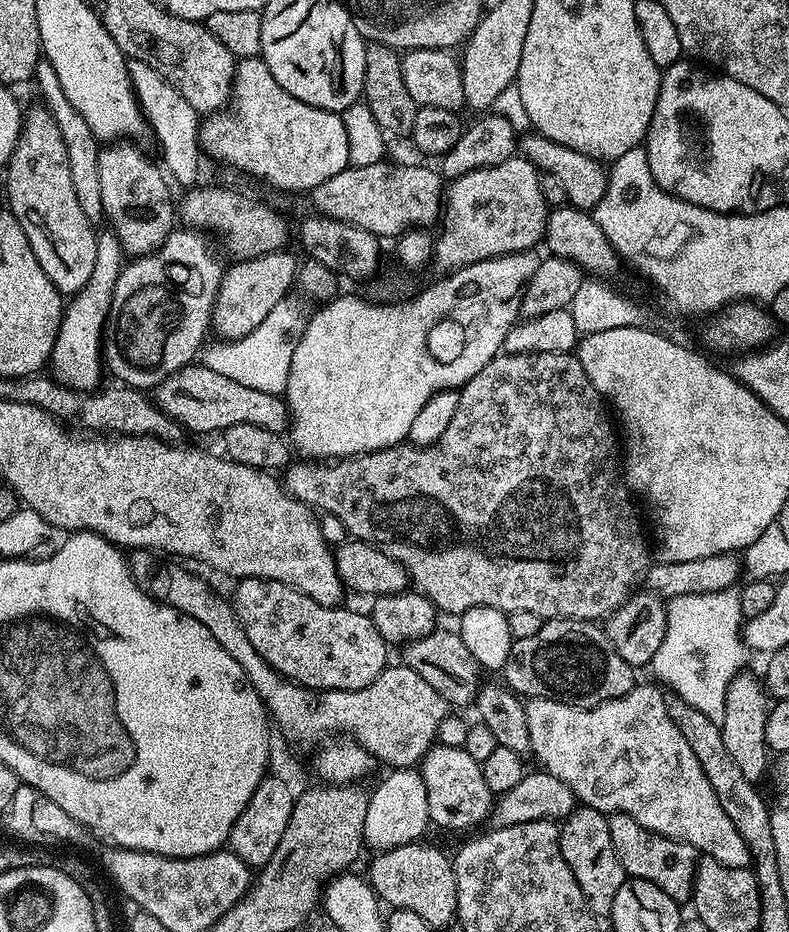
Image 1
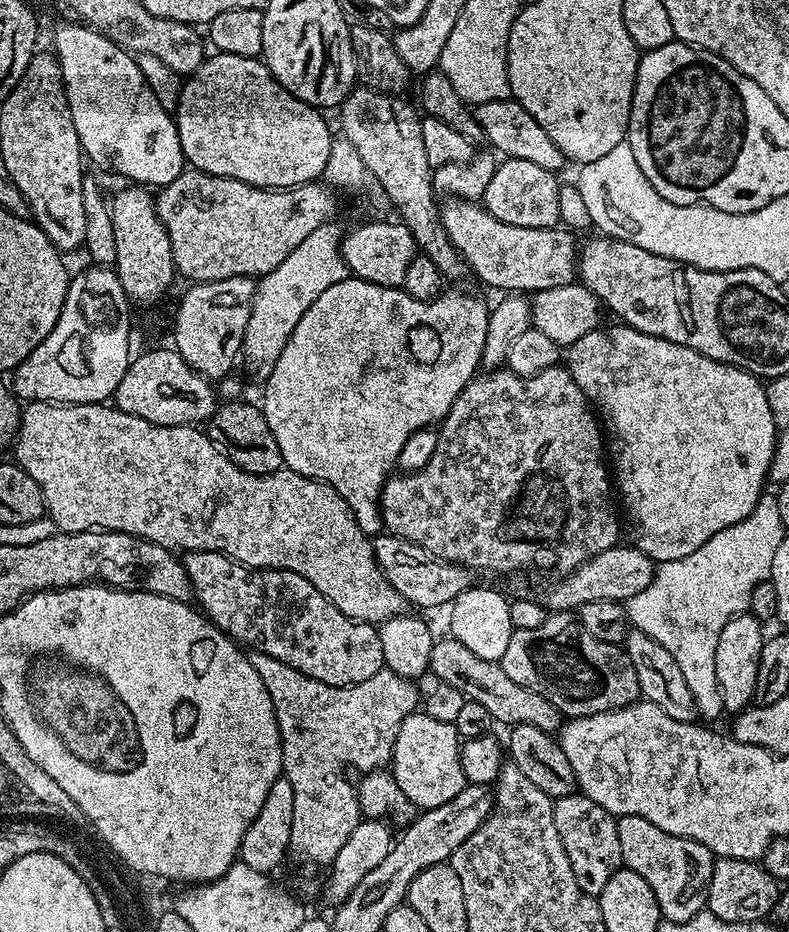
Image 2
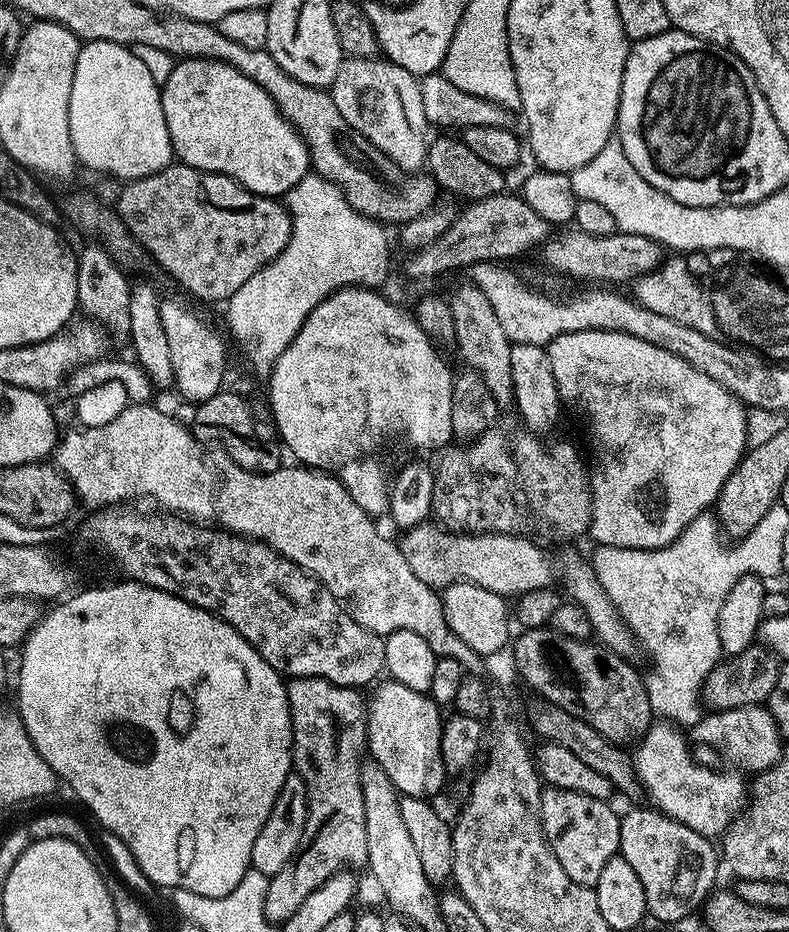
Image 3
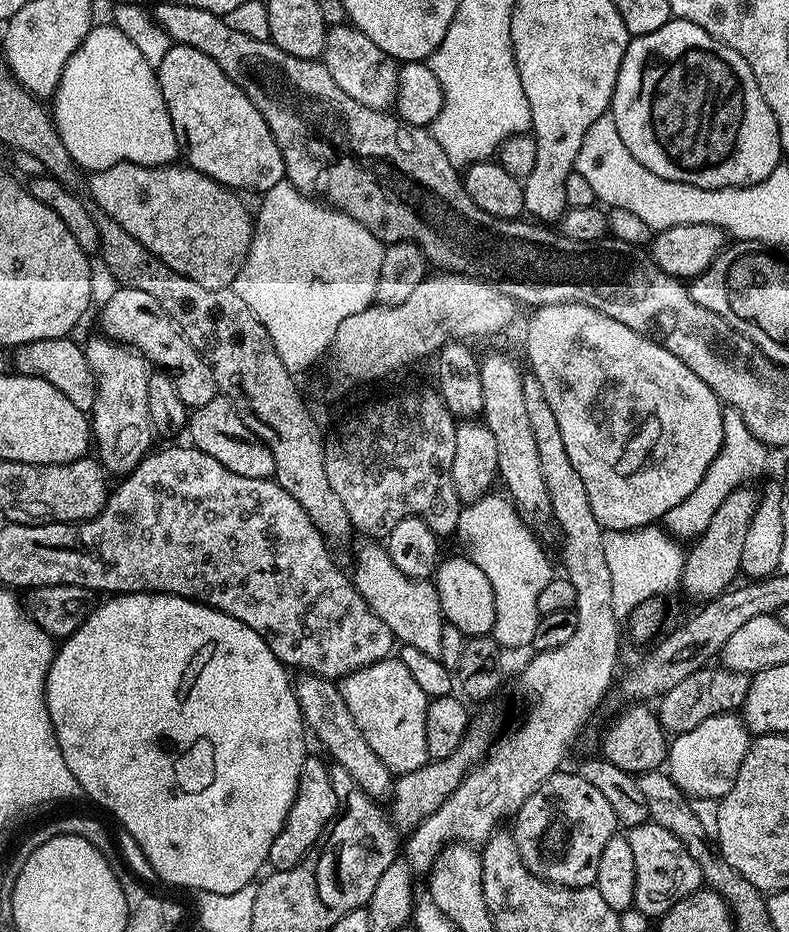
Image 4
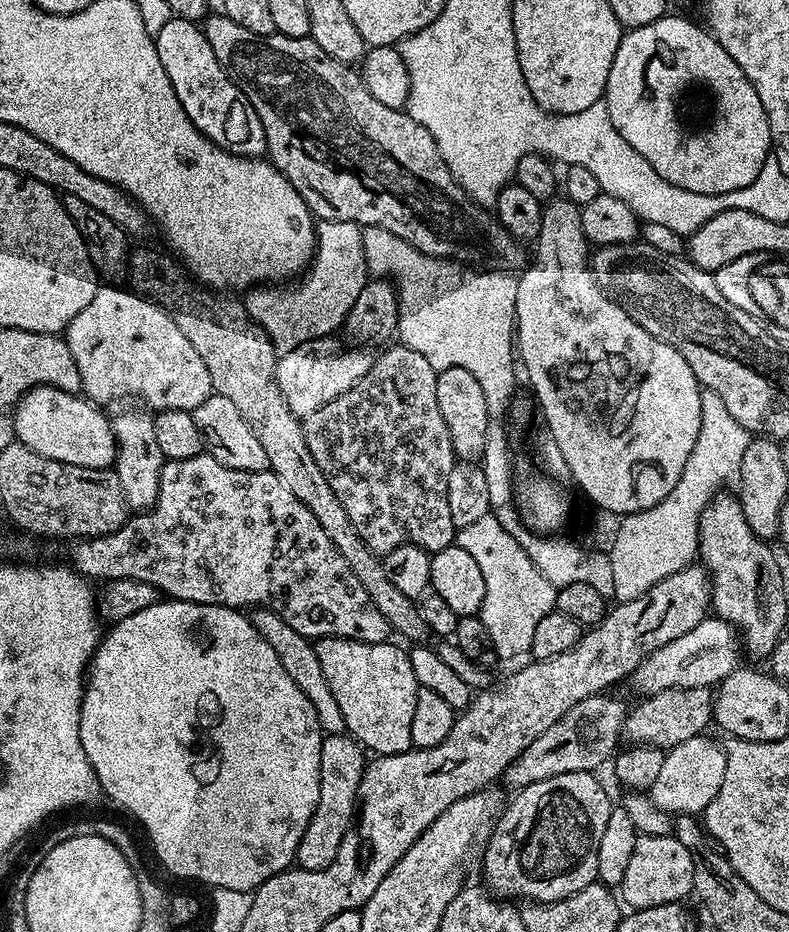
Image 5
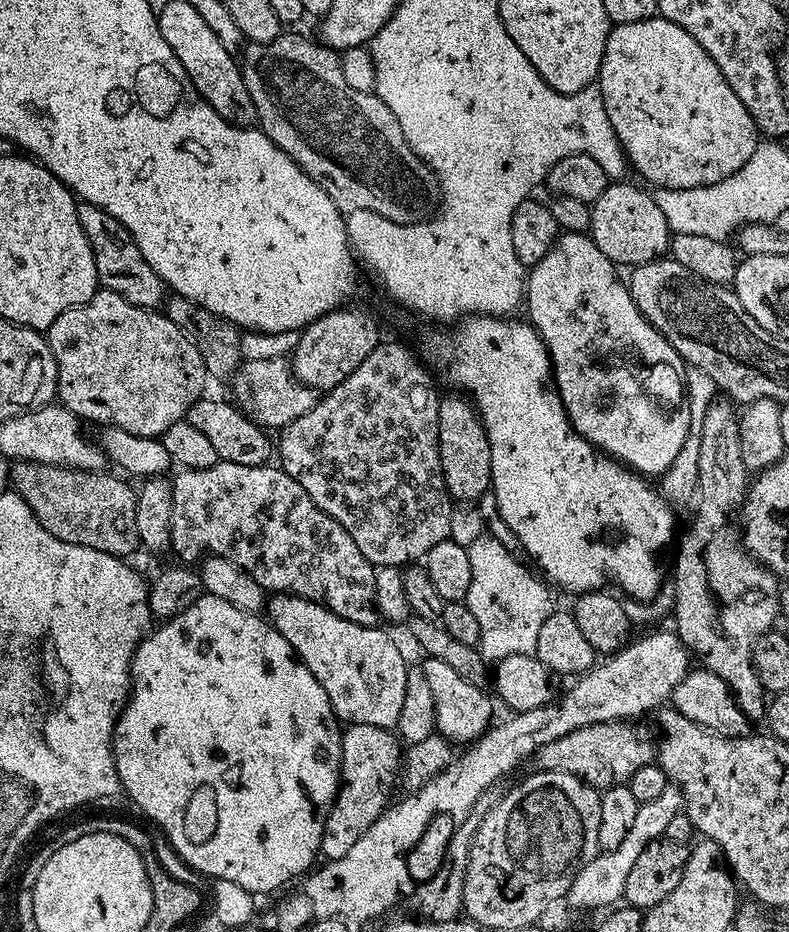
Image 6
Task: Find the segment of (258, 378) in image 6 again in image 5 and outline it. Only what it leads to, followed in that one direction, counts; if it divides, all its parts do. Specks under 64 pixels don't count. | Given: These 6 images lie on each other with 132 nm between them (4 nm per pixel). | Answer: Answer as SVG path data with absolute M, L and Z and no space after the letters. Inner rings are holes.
M335 335L317 336L314 340L302 342L302 346L283 353L277 359L276 381L278 382L278 390L282 390L282 398L286 398L286 406L290 406L290 410L296 416L303 418L314 414L314 410L322 410L322 406L326 406L326 402L334 402L334 398L346 394L346 390L354 387L372 369L374 356L373 353L368 353L371 351L360 346L343 348L336 339Z

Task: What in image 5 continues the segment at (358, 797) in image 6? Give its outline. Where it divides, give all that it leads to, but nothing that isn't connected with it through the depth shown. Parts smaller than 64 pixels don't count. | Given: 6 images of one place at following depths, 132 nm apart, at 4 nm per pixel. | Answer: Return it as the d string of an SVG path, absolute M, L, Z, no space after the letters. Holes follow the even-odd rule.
M328 734L322 742L320 755L320 789L318 790L318 806L302 834L296 847L295 863L303 871L322 870L334 862L338 854L338 846L342 846L342 838L346 838L356 815L360 779L364 773L366 752L347 734Z

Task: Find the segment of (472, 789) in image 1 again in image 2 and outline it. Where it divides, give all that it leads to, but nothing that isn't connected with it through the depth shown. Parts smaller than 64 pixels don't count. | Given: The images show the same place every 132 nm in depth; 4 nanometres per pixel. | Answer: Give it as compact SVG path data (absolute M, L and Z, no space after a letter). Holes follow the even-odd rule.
M422 710L410 713L402 722L398 738L394 738L390 771L398 786L402 786L402 794L406 794L417 809L442 806L442 802L450 802L450 798L464 788L466 781L460 761L461 743L462 737L456 732L455 724L438 722L438 718L430 718L430 714Z

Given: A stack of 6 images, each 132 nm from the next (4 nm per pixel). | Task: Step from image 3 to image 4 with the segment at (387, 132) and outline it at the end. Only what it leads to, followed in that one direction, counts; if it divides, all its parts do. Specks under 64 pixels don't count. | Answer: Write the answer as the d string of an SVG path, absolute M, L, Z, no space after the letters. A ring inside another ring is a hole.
M351 23L333 24L324 33L324 54L322 62L330 70L330 78L338 82L341 90L346 90L354 102L362 102L367 108L388 110L396 99L397 61L386 55L366 34L353 28Z

